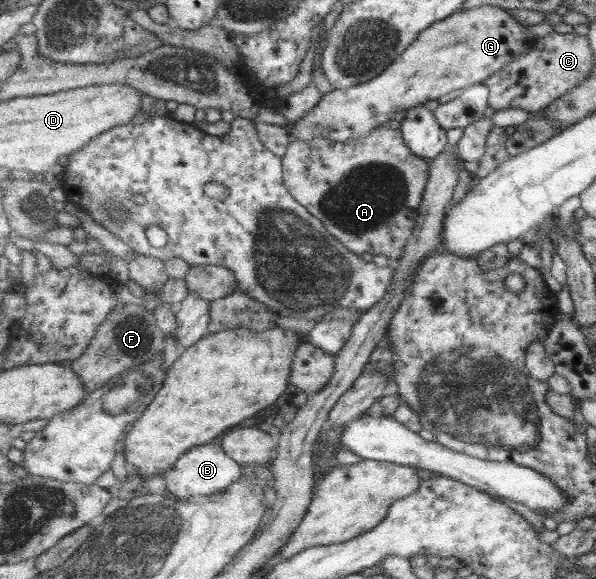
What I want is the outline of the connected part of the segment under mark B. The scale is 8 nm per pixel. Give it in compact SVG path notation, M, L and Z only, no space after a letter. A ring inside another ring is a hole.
M222 442L210 443L190 449L190 452L183 454L175 468L164 474L166 487L169 492L176 494L178 498L184 499L202 499L210 494L228 488L235 482L242 480L246 470L242 463L232 458L223 447Z

